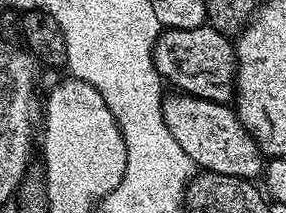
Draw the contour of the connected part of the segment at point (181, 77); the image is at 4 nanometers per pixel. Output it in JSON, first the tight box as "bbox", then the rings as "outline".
{"bbox":[154,23,235,105],"outline":[[[203,23],[195,29],[162,29],[154,43],[154,67],[163,82],[174,84],[175,90],[184,92],[190,97],[208,99],[212,103],[230,105],[235,100],[234,41],[227,34],[216,31],[209,23]]]}

